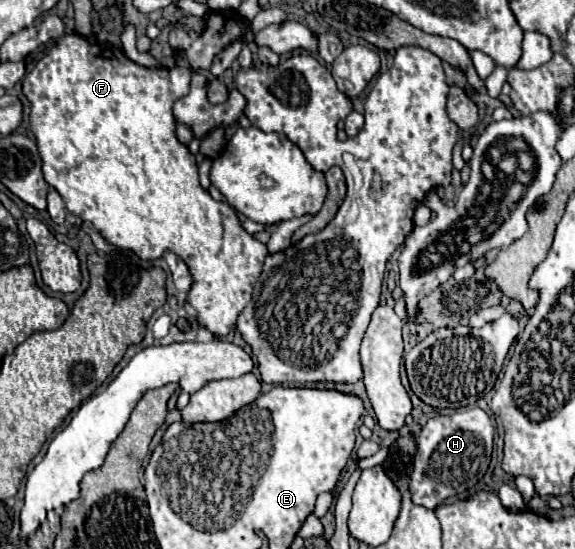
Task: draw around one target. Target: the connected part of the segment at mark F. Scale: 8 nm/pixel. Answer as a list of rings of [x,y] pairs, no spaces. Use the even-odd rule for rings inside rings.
[[[67,34],[63,36],[53,48],[49,48],[45,52],[45,56],[33,66],[33,70],[25,76],[23,80],[23,94],[27,96],[29,104],[31,104],[31,112],[29,112],[29,124],[31,124],[31,132],[35,136],[41,160],[43,160],[43,176],[45,182],[49,186],[53,186],[61,198],[65,200],[65,206],[71,214],[79,216],[81,220],[91,222],[103,236],[105,240],[109,240],[113,246],[125,248],[125,250],[133,250],[141,260],[155,260],[161,258],[167,250],[173,250],[181,260],[187,262],[191,276],[195,280],[193,288],[191,288],[191,298],[187,298],[187,302],[197,310],[197,320],[199,324],[203,324],[207,330],[211,330],[215,336],[227,336],[233,328],[235,328],[235,320],[239,316],[239,312],[247,306],[247,302],[251,300],[251,290],[253,284],[257,282],[261,270],[263,270],[263,260],[269,254],[267,246],[261,244],[259,240],[255,240],[251,234],[247,234],[237,218],[237,212],[231,210],[229,204],[225,202],[217,202],[209,196],[207,190],[201,188],[199,184],[199,176],[197,176],[197,162],[195,156],[189,154],[187,146],[183,146],[177,136],[175,136],[175,120],[171,114],[173,102],[181,96],[185,96],[189,92],[189,78],[191,78],[191,70],[189,68],[145,68],[135,64],[133,60],[129,60],[121,48],[117,46],[101,46],[101,44],[89,44],[87,38],[79,36],[79,34]]]

